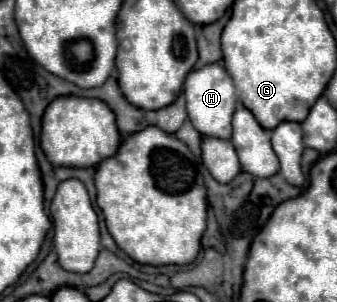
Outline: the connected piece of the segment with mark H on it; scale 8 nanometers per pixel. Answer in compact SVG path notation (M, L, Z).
M220 62L208 64L200 70L192 70L184 82L186 110L194 128L202 134L202 138L230 138L232 136L232 114L236 110L236 88L232 78L224 70Z

